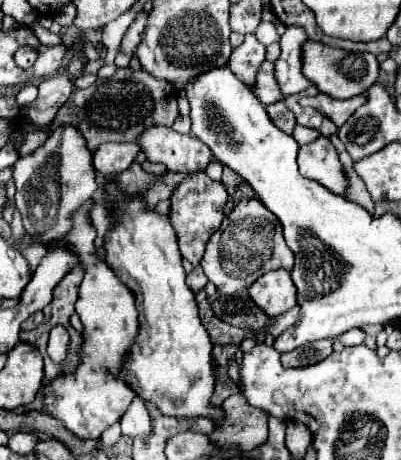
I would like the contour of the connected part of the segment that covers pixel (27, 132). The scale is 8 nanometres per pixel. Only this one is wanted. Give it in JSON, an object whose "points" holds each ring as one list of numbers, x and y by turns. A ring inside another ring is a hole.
{"points":[[116,69,116,73,108,79,98,77,98,81,94,85,90,85,88,89,76,89,70,99,64,103,64,107,58,111,58,115,54,117,50,127,44,127,42,131,38,131,38,127,30,127,30,123,18,123,20,133,22,133,22,149,18,149,20,157,30,155,34,149,38,149,48,135,60,125,72,125,76,127,82,137,86,139,86,147,94,153,96,147,100,143,126,143,126,141,136,141,136,137,152,125,164,125,164,127,172,127,174,119,178,117,178,105,176,105,176,89,172,83,154,79,150,73,146,73,144,69]]}

